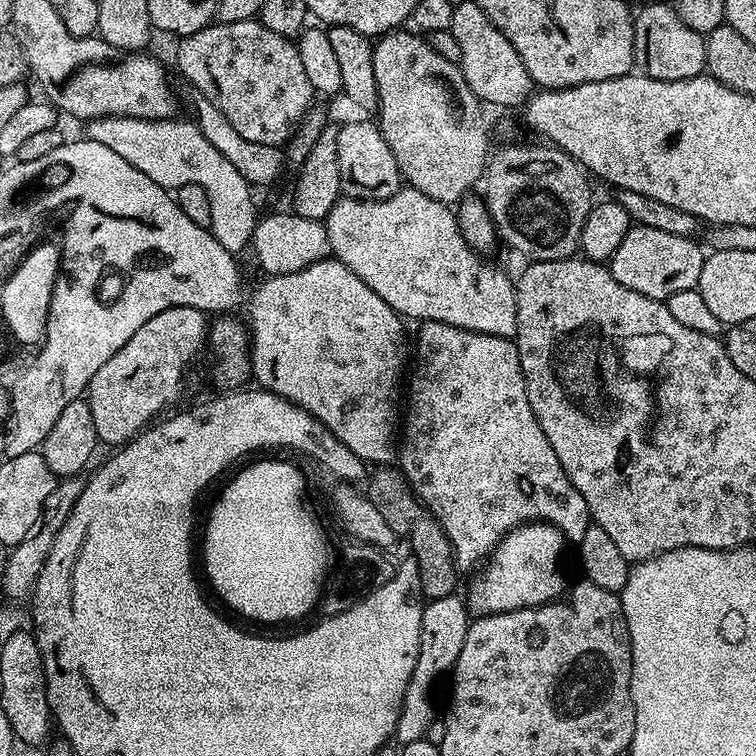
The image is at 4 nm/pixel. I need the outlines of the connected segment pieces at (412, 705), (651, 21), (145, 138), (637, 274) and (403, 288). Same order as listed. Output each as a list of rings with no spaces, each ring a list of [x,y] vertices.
[[[453,594],[446,598],[438,598],[437,600],[428,600],[422,610],[422,634],[420,635],[420,651],[416,653],[416,668],[428,668],[424,672],[424,676],[420,674],[413,675],[408,682],[408,688],[404,691],[404,706],[400,710],[400,717],[396,723],[396,735],[394,737],[397,745],[403,746],[414,742],[415,740],[425,739],[429,735],[428,727],[432,723],[437,723],[438,712],[436,716],[436,680],[435,676],[439,672],[444,674],[451,673],[452,667],[458,662],[458,654],[462,654],[462,646],[466,642],[466,630],[470,623],[470,609],[463,599],[459,600],[459,595]]]
[[[648,4],[634,16],[634,61],[641,73],[655,80],[689,80],[705,71],[705,37],[690,30],[682,18],[678,18],[675,7],[668,4]]]
[[[104,116],[102,119],[89,121],[86,128],[89,139],[98,142],[101,147],[113,150],[114,154],[121,155],[135,169],[142,171],[142,174],[146,174],[151,181],[164,188],[175,190],[190,184],[201,186],[209,196],[211,216],[209,232],[218,239],[223,249],[240,254],[240,251],[243,249],[245,251],[251,245],[251,238],[260,217],[252,198],[253,189],[248,180],[242,178],[242,174],[239,174],[238,170],[207,141],[206,136],[193,121],[180,119],[148,120],[134,119],[133,116]]]
[[[638,224],[629,227],[618,250],[614,250],[612,255],[612,276],[622,282],[622,286],[638,290],[638,294],[646,294],[646,298],[666,302],[670,294],[679,294],[681,290],[696,287],[706,255],[705,249],[700,249],[696,242],[691,236],[666,234],[662,230],[654,230],[654,226]]]
[[[404,186],[385,200],[337,200],[326,227],[331,255],[354,270],[400,317],[446,322],[478,334],[515,337],[513,277],[487,264],[487,259],[468,245],[449,205]]]

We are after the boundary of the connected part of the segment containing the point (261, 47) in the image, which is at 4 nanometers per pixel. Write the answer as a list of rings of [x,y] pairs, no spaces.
[[[259,19],[220,24],[213,22],[207,28],[183,37],[176,48],[176,64],[180,72],[196,87],[195,91],[204,96],[242,134],[242,138],[250,138],[250,142],[262,142],[277,146],[287,145],[293,135],[294,126],[304,119],[305,112],[313,107],[314,93],[310,86],[310,78],[306,78],[306,70],[302,67],[302,58],[298,54],[295,43],[274,34],[274,30],[266,30]]]

